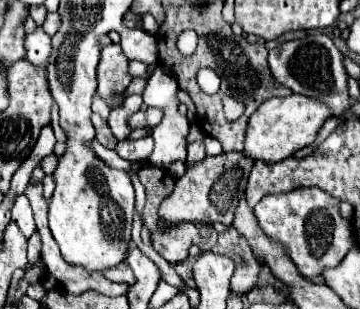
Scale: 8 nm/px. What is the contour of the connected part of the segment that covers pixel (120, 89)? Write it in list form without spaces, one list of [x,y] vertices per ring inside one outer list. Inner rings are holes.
[[[108,44],[100,52],[98,64],[98,94],[108,102],[110,108],[124,104],[124,92],[132,76],[128,74],[128,58],[124,56],[120,44]]]

